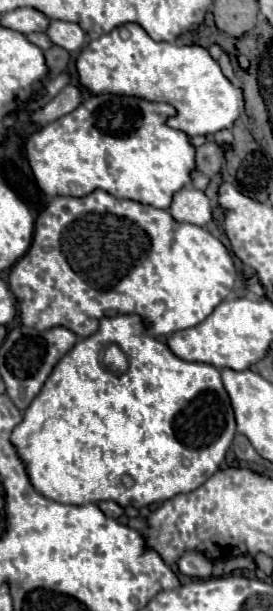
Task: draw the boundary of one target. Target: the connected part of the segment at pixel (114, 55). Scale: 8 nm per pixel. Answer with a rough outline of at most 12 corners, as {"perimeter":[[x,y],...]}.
{"perimeter":[[139,24],[91,40],[81,86],[175,106],[189,136],[245,114],[207,48]]}

